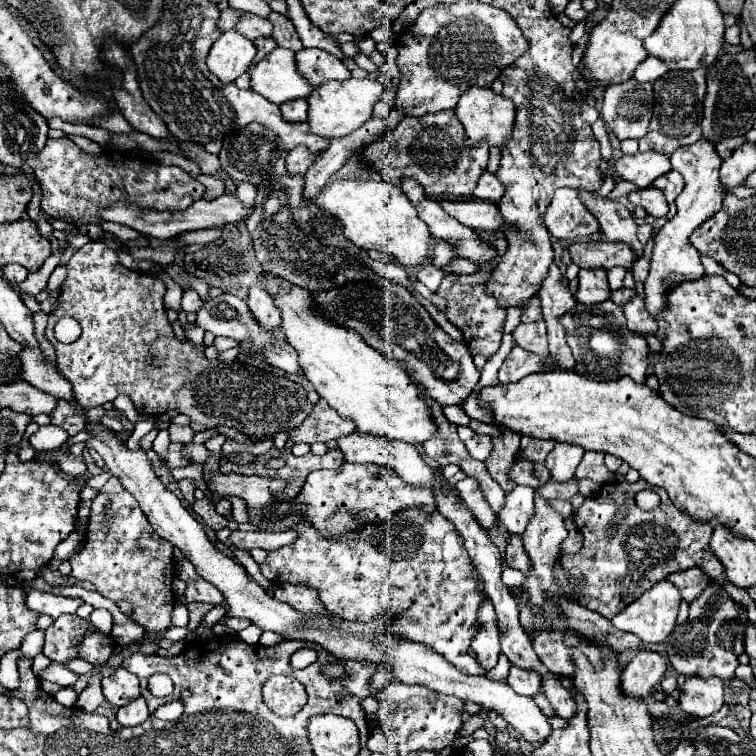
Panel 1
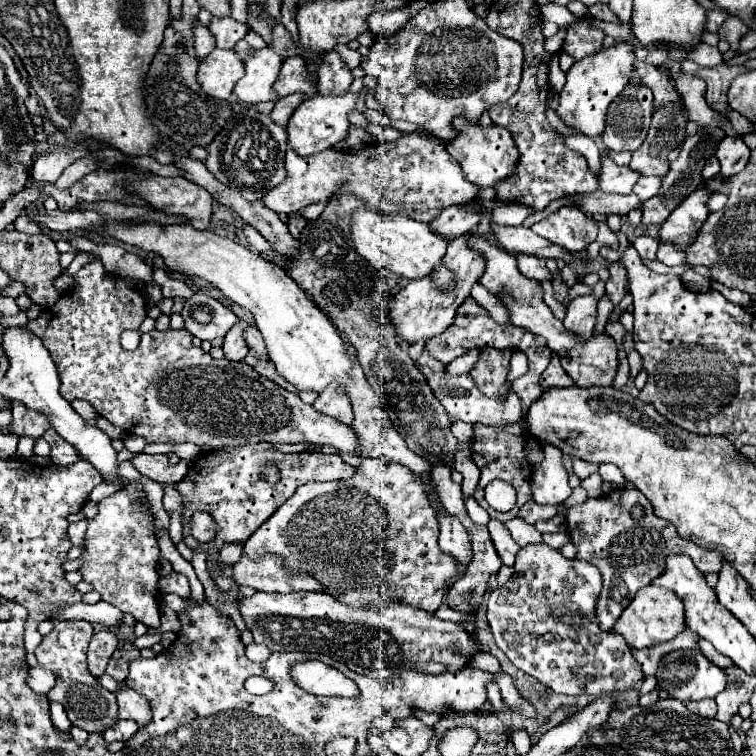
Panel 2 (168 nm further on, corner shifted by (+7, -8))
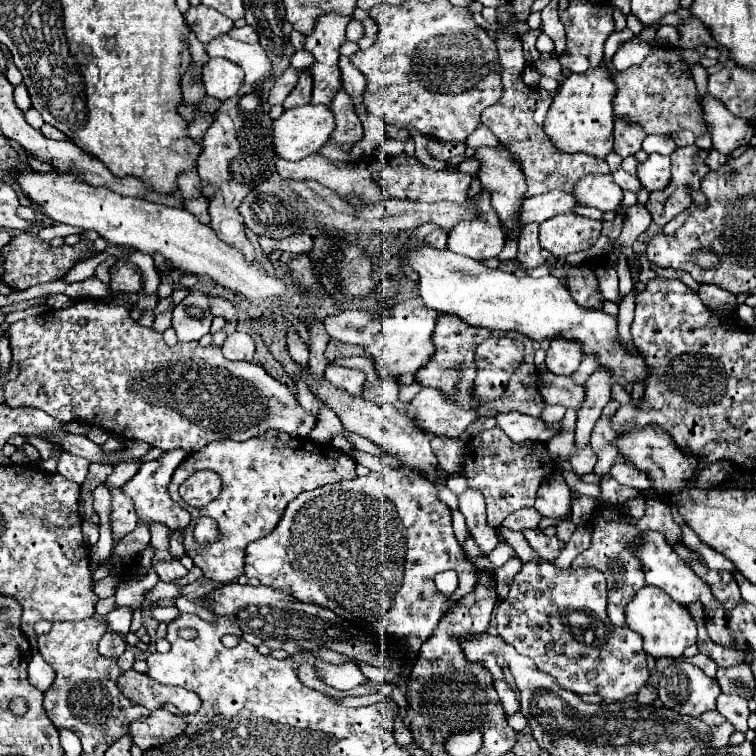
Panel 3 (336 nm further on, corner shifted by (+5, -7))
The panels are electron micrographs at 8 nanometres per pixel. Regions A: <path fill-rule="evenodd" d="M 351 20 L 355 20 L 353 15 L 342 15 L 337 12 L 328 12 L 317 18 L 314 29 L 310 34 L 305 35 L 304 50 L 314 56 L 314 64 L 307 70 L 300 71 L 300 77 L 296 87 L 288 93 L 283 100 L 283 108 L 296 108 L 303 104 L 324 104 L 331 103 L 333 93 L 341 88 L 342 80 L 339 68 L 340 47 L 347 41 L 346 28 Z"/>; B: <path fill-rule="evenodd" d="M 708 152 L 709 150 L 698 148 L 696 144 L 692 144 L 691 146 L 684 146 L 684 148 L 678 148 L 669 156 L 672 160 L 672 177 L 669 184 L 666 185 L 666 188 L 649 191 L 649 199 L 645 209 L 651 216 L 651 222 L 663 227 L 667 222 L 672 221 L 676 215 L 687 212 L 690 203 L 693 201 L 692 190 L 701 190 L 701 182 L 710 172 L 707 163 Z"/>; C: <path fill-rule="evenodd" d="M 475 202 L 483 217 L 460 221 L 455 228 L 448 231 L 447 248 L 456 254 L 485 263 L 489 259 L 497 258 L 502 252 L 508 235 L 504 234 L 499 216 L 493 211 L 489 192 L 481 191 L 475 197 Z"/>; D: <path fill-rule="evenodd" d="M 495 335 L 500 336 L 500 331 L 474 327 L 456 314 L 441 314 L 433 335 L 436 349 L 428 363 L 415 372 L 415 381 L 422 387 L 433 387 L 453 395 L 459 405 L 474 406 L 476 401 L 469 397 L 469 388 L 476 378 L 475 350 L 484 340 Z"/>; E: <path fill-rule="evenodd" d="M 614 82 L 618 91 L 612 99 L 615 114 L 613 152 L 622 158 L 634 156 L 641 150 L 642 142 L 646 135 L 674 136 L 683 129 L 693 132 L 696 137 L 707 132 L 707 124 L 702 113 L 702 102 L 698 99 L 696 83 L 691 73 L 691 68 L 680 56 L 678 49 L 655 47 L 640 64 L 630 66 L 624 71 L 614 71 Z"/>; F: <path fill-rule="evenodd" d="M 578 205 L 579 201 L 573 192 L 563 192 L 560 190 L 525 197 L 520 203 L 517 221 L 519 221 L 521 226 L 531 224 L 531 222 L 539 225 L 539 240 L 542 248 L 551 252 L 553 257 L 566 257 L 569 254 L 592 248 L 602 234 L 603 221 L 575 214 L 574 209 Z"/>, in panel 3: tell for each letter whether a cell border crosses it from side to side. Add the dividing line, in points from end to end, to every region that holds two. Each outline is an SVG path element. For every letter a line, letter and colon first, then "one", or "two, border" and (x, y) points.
A: two, border (308, 69), (307, 71), (311, 76), (312, 83), (309, 103)
B: one
C: one
D: one
E: two, border (615, 117), (624, 117), (629, 121), (638, 123), (647, 134)
F: two, border (573, 212), (569, 211), (553, 215), (538, 224)

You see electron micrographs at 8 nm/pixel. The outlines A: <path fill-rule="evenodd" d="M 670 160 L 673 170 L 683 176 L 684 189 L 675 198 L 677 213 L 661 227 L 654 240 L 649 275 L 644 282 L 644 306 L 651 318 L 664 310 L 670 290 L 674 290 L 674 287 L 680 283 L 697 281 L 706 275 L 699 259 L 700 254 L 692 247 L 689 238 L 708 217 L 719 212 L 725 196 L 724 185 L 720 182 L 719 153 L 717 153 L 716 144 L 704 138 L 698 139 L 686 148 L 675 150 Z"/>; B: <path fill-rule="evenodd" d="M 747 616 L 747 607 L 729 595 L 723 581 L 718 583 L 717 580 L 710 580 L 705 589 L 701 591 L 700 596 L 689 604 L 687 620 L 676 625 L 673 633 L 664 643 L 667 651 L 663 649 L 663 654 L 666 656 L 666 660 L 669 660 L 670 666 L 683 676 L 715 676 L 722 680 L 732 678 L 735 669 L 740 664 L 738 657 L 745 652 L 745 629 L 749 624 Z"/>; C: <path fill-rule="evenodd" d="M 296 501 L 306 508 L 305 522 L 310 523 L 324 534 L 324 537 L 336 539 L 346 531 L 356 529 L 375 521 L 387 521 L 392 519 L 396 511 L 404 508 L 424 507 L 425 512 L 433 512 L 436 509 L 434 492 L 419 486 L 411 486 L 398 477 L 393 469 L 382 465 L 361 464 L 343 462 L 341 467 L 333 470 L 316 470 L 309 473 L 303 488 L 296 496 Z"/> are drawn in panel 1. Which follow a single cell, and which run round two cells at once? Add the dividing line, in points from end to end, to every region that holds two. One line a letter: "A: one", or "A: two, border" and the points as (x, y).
A: one
B: one
C: one

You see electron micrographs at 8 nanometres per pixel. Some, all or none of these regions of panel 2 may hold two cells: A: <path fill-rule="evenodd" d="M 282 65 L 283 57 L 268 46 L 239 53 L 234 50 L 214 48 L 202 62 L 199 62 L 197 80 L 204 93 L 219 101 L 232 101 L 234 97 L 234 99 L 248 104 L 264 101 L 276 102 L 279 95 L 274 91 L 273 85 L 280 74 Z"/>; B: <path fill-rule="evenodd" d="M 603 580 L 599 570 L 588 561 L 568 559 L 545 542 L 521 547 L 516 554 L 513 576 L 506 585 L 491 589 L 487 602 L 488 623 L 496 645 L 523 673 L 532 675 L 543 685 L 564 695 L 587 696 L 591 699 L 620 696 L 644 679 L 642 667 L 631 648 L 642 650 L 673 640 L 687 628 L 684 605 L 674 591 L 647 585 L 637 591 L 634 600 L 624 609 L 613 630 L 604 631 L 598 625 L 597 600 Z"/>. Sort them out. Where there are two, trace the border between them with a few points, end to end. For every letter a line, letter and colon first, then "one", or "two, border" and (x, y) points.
A: two, border (238, 53), (243, 63), (244, 74), (233, 87), (233, 96)
B: two, border (613, 630), (625, 639), (630, 648)

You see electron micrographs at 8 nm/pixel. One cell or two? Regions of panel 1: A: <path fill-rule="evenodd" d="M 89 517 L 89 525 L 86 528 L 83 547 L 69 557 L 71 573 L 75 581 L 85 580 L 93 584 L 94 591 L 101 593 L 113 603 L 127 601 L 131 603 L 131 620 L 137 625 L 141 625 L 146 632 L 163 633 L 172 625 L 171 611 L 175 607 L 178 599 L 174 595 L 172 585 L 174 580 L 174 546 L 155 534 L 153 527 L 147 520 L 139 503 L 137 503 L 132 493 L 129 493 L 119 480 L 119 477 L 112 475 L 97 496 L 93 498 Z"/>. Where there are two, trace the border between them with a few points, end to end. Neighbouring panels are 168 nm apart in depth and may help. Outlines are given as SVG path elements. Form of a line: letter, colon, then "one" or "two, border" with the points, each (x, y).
A: one

